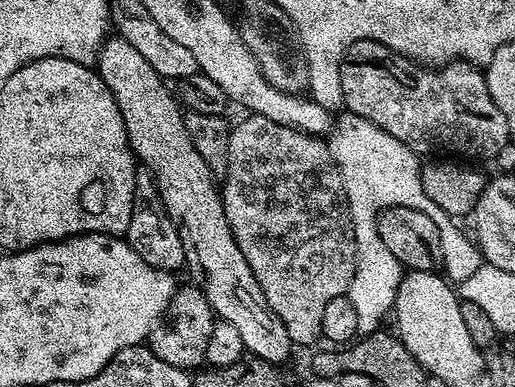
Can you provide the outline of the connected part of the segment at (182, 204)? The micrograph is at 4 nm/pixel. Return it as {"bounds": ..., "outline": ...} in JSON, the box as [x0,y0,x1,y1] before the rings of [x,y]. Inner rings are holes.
{"bounds":[95,37,294,364],"outline":[[[119,37],[105,38],[103,45],[100,46],[100,57],[96,61],[95,70],[102,77],[106,89],[114,93],[114,101],[118,101],[118,113],[122,113],[122,121],[126,125],[132,154],[143,166],[150,169],[166,213],[178,229],[178,237],[184,250],[184,267],[192,278],[189,280],[206,297],[206,301],[212,306],[215,318],[234,325],[234,330],[237,331],[238,337],[242,337],[242,345],[249,356],[267,363],[283,364],[283,359],[294,351],[294,344],[290,341],[282,321],[278,321],[276,314],[269,309],[254,273],[250,273],[250,265],[246,265],[246,257],[242,257],[234,241],[234,233],[226,221],[221,188],[206,161],[202,161],[202,153],[194,149],[190,133],[186,133],[185,112],[170,90],[169,84],[161,75],[154,73],[153,67],[146,62],[146,57],[142,57],[142,53],[138,53],[138,49],[130,45],[130,41]]]}

